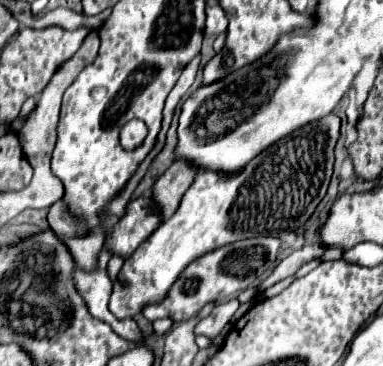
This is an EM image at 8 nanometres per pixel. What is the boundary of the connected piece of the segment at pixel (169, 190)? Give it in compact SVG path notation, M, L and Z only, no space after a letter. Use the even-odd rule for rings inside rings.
M175 160L173 166L153 184L153 200L161 210L161 218L167 220L175 214L179 208L179 202L185 194L185 190L191 186L197 172L189 168L189 164L181 164L181 160Z

